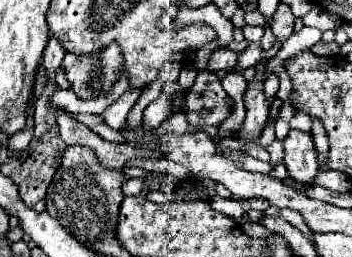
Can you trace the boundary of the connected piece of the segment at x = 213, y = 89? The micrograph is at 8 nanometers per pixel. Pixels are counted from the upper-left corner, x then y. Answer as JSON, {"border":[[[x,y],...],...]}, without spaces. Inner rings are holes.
{"border":[[[200,71],[192,89],[186,93],[185,117],[191,126],[218,126],[230,115],[228,93],[216,73]]]}

